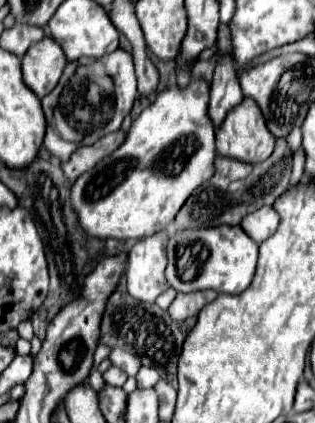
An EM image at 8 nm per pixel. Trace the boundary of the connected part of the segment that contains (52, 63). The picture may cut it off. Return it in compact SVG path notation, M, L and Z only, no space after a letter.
M45 36L41 42L31 46L23 60L23 82L39 96L47 96L59 82L59 76L67 64L67 58L61 50L61 46Z

